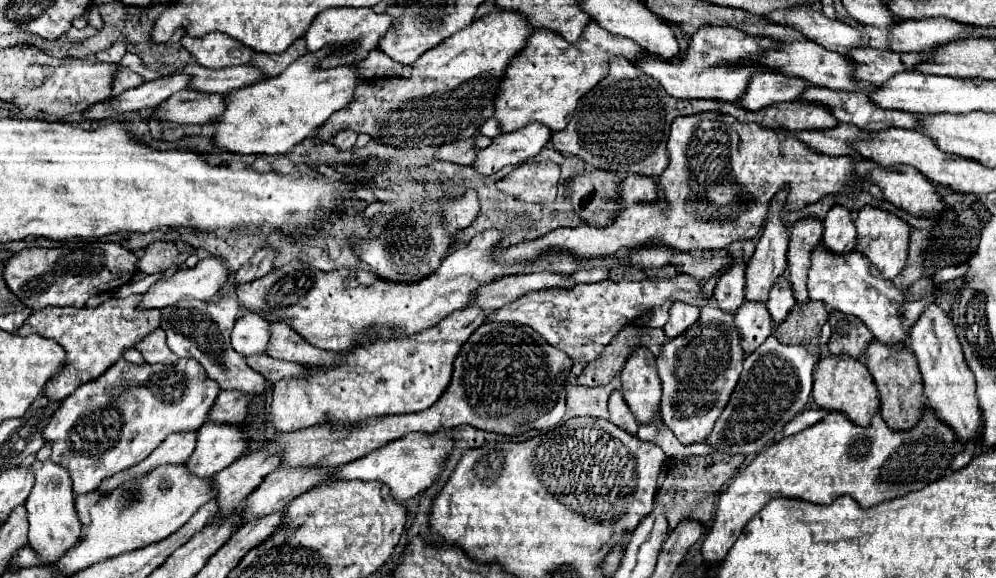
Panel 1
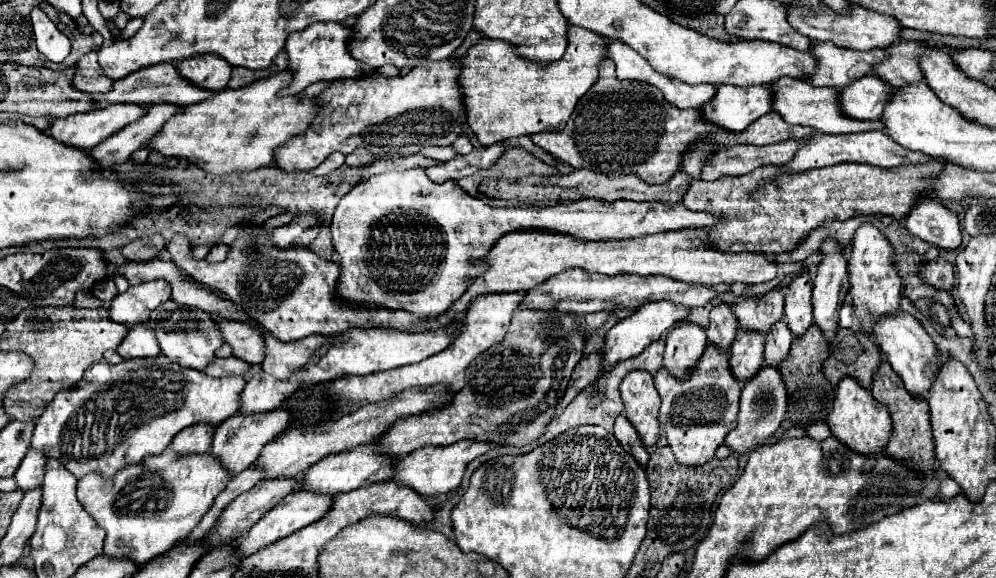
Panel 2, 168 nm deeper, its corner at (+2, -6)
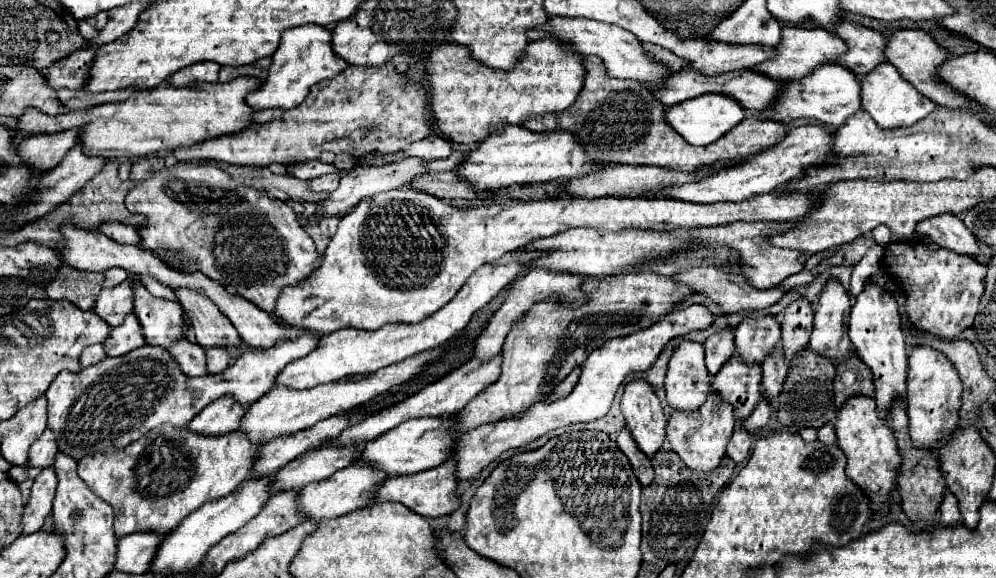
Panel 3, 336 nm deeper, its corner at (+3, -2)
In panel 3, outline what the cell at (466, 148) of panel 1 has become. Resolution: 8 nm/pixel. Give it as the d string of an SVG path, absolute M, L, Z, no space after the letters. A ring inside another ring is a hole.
M337 170L337 172L333 172L333 174L327 174L327 176L319 176L319 178L315 178L315 180L311 180L311 184L309 184L309 188L313 190L313 192L333 192L337 186L339 186L339 182L341 182L341 172Z

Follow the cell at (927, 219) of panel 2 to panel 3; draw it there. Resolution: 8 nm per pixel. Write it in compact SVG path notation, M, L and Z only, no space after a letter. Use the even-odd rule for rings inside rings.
M955 214L927 218L917 224L915 232L933 240L937 246L953 250L957 254L977 254L979 252L977 238Z

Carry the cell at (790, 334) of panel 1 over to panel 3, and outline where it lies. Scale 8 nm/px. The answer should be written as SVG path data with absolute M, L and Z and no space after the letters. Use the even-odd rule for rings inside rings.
M805 348L799 354L795 354L795 360L791 360L783 390L775 402L779 422L787 426L791 432L797 432L809 426L821 428L823 424L833 422L837 416L837 406L833 400L833 378L835 378L835 364L829 358L823 358L811 348Z

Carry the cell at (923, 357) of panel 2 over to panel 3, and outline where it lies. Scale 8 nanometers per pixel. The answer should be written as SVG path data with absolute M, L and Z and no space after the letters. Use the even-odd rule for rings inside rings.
M913 346L907 372L907 414L913 444L917 448L937 448L937 440L957 426L959 408L961 380L951 360L931 346Z

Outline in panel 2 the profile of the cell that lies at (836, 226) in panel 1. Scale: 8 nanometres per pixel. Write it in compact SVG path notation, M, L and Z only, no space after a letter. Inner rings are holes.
M828 240L822 248L822 262L814 278L812 304L814 304L814 324L826 336L830 344L838 332L838 312L844 302L844 296L850 290L848 282L848 262L842 248Z

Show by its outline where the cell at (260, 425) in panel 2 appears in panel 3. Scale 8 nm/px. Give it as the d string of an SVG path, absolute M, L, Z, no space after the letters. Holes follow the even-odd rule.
M439 348L437 350L429 350L425 354L417 354L411 356L403 362L397 362L395 366L387 366L383 370L377 370L373 374L359 374L353 378L343 378L339 382L331 382L331 384L323 384L323 386L315 386L309 390L287 390L287 388L271 388L263 398L259 398L257 402L253 402L239 424L239 432L245 434L249 438L249 442L253 442L253 446L261 446L271 442L273 438L281 438L281 436L291 436L299 430L307 430L311 426L315 426L319 420L325 420L329 416L335 416L343 410L355 408L363 402L373 400L377 394L387 392L389 388L407 382L409 378L413 378L415 374L419 374L419 370L423 370L423 366L431 360L435 360L439 356Z

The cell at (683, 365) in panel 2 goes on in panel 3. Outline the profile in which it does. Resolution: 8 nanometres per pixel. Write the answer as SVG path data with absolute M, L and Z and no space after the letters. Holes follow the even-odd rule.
M683 340L673 348L665 378L667 402L671 408L697 410L705 402L711 380L703 362L705 354L699 342Z

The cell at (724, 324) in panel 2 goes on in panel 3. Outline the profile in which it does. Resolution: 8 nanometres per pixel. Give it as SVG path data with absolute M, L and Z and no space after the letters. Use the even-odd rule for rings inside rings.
M725 326L705 342L705 364L709 374L717 374L719 368L735 354L735 340L733 328Z

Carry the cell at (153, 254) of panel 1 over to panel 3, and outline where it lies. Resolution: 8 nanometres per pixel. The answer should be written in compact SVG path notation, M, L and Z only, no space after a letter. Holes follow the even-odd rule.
M107 222L103 226L99 226L99 230L109 236L111 240L119 242L119 244L141 244L141 234L137 226L129 226L129 224L119 224L119 222Z

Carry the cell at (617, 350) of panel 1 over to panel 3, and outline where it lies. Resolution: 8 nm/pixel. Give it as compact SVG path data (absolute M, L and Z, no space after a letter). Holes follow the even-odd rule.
M577 366L577 368L555 388L555 394L557 394L559 398L565 398L565 396L575 388L575 382L579 380L579 374L581 374L581 366Z

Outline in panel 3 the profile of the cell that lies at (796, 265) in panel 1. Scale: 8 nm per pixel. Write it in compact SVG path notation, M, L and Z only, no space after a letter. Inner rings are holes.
M801 296L795 302L791 302L781 316L781 344L787 360L791 360L799 350L807 348L811 330L813 306L805 296Z

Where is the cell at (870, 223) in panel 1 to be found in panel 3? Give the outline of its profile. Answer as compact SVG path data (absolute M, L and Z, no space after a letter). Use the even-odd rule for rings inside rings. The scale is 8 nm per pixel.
M865 282L861 294L857 296L851 316L849 316L849 338L863 362L871 366L875 382L875 402L881 418L887 416L891 402L899 396L905 398L905 378L907 378L907 344L903 336L903 324L897 300L873 282Z

